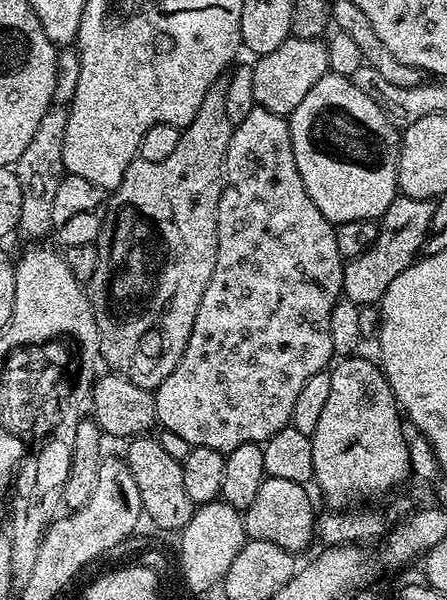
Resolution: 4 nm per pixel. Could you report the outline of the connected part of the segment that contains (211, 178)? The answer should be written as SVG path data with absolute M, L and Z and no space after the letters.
M227 79L216 80L210 90L206 90L206 98L202 98L202 106L198 106L198 114L194 114L194 122L183 129L178 138L178 147L162 162L146 162L134 159L126 170L122 182L107 197L108 209L102 222L100 237L96 240L98 250L98 267L94 270L94 278L90 282L90 299L94 318L98 322L100 335L100 354L103 363L108 363L109 369L115 370L119 375L130 378L138 386L155 390L165 378L178 366L182 354L186 350L186 342L190 342L190 330L194 330L194 318L198 318L198 306L202 306L202 294L206 294L206 286L210 286L210 274L214 274L214 262L218 258L218 202L222 198L224 189L224 163L226 150L230 146L233 124L226 114L226 88Z

